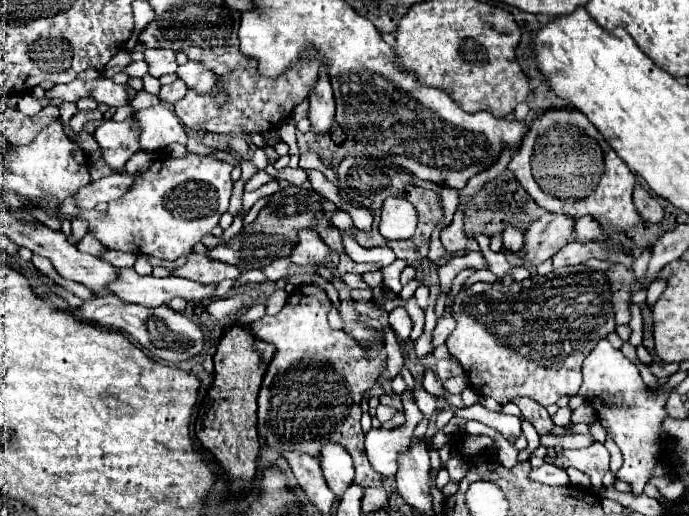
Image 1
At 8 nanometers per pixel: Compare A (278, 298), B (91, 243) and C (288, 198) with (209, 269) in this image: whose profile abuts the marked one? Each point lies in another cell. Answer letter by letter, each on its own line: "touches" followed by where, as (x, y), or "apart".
A: apart
B: apart
C: touches (225, 262)

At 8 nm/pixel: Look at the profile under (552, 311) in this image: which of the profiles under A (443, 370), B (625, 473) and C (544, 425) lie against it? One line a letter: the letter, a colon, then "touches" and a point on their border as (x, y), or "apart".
A: touches (462, 367)
B: touches (583, 362)
C: touches (531, 399)

